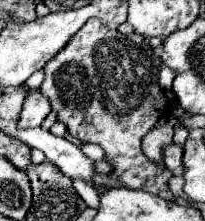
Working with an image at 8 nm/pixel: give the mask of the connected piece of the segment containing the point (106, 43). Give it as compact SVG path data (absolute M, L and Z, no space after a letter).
M90 18L72 38L70 42L44 66L46 78L40 86L40 92L50 100L52 108L58 112L58 120L66 124L68 132L78 138L82 144L98 144L106 152L106 160L114 166L112 176L122 180L122 186L134 190L146 190L150 194L158 194L160 198L172 200L174 194L168 190L170 172L162 164L150 164L150 160L142 154L142 138L158 124L158 120L166 114L168 102L164 90L158 86L160 58L154 54L150 44L138 34L120 34L118 30L106 28L98 18Z

